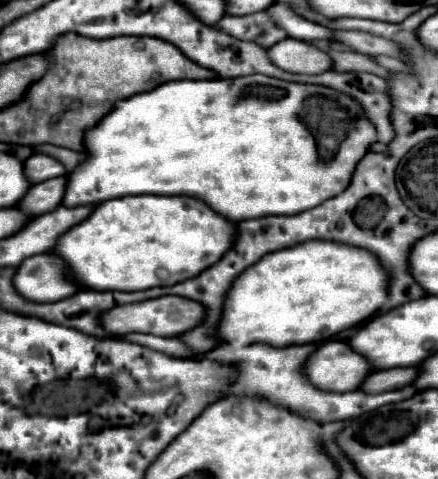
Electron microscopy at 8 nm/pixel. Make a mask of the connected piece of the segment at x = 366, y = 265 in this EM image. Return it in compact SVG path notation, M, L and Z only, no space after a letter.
M310 240L308 244L298 244L296 248L272 252L256 262L254 268L248 268L242 276L238 276L230 288L220 324L220 340L226 344L266 342L270 346L322 342L376 314L388 296L388 286L390 274L384 270L378 256L366 252L364 248Z

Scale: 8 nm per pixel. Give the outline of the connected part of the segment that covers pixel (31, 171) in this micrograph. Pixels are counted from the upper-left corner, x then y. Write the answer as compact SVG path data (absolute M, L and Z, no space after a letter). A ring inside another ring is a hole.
M38 152L38 154L32 154L26 160L26 172L28 172L26 176L30 180L34 180L34 184L38 184L38 182L50 180L50 178L56 178L56 176L64 176L66 168L56 158Z

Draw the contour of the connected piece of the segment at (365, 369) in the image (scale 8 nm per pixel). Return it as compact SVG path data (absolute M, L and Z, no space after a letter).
M326 342L326 344L322 344L308 358L308 364L306 364L306 374L312 380L312 384L322 388L322 390L332 390L332 392L358 390L360 380L364 380L364 376L370 376L374 370L376 368L362 354L354 352L348 342Z

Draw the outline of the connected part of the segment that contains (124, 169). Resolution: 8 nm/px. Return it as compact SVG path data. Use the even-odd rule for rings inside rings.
M262 74L168 82L152 92L118 102L114 112L86 132L88 158L68 176L62 204L76 208L126 194L184 194L204 200L212 210L216 208L234 222L272 214L300 214L338 196L350 184L360 156L366 156L374 142L376 128L364 116L364 108L352 96L326 86L284 82ZM328 150L332 150L332 160L322 160L318 154Z

